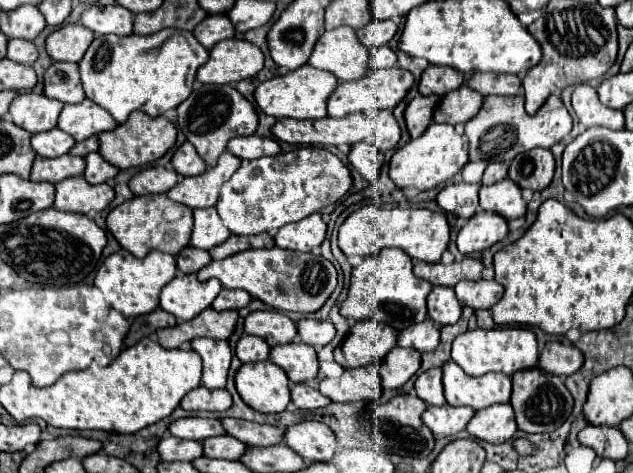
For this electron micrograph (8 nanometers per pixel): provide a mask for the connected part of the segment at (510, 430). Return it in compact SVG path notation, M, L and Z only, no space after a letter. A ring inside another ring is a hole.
M506 403L506 405L492 405L476 411L466 431L472 437L484 439L488 443L504 443L514 437L518 427L514 421L514 411Z

